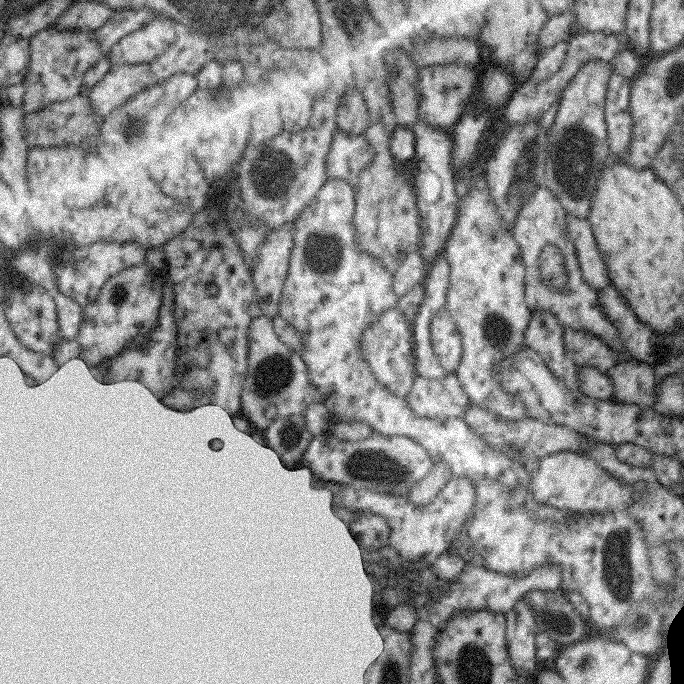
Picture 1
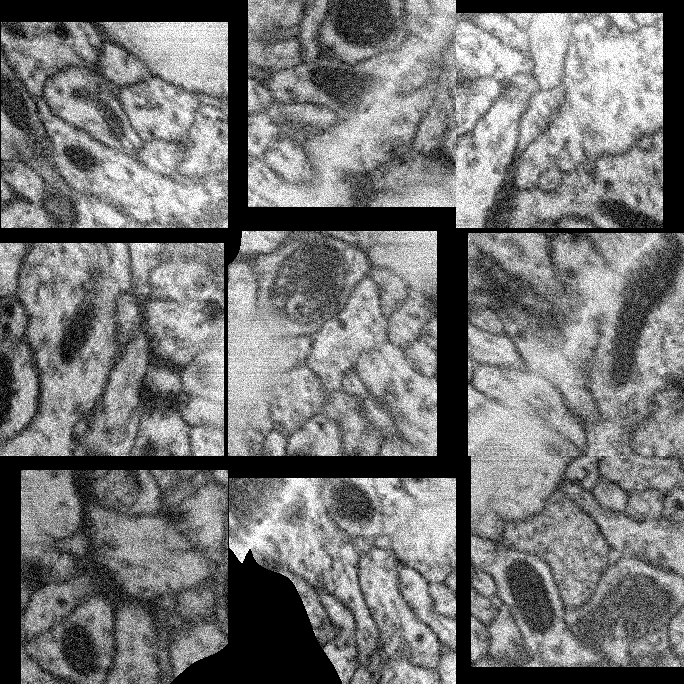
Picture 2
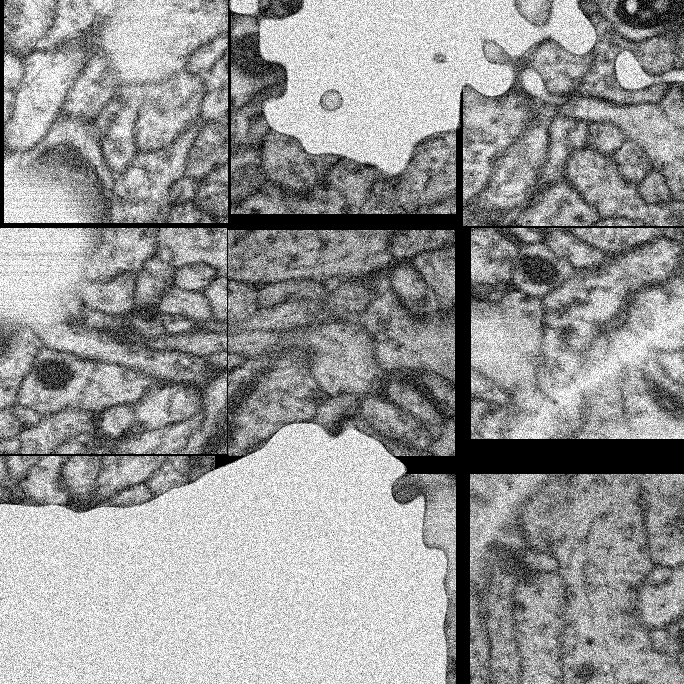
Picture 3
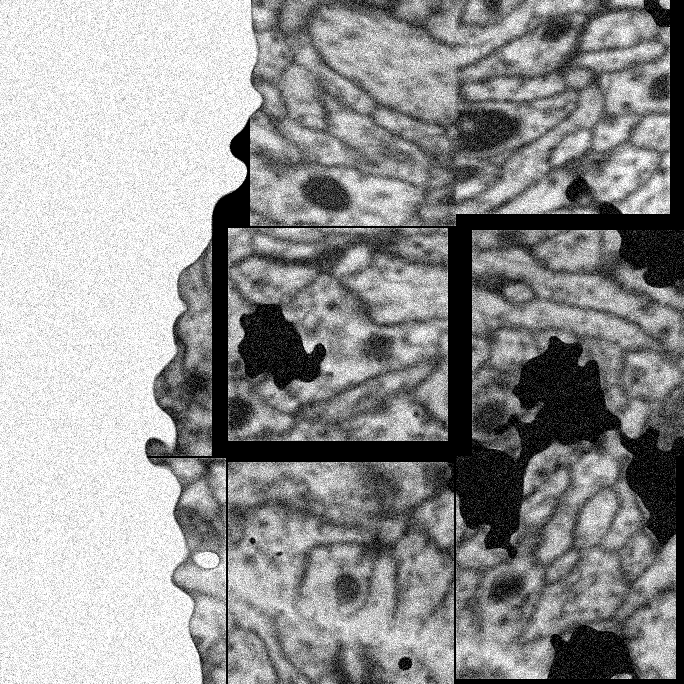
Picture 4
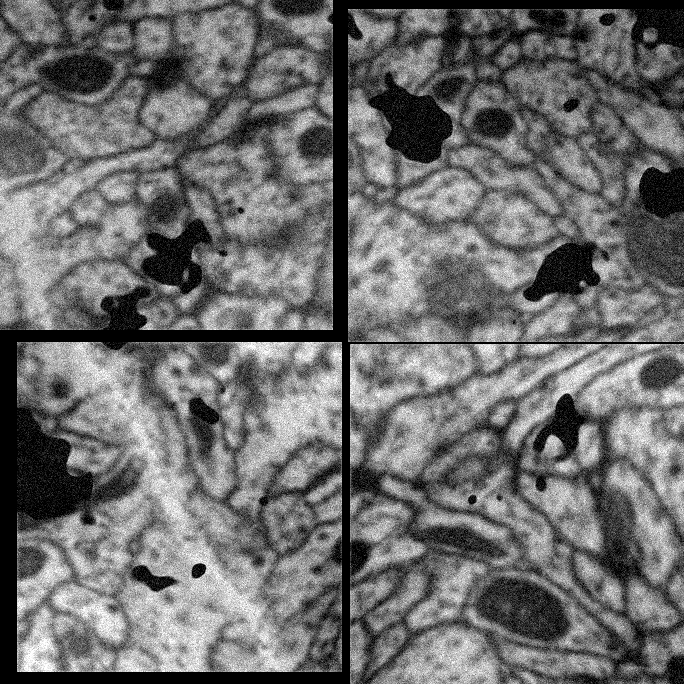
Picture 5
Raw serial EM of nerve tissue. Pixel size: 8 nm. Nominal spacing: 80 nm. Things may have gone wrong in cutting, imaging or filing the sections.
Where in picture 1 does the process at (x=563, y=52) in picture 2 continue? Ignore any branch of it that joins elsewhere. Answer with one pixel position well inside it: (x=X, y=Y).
(x=418, y=496)

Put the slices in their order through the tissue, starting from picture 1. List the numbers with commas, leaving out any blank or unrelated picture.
1, 4, 5, 3, 2

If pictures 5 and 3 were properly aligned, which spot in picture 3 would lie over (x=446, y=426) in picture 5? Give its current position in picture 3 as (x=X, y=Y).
(x=288, y=351)

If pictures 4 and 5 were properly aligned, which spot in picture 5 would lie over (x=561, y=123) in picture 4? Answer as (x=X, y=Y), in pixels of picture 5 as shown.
(x=601, y=622)

